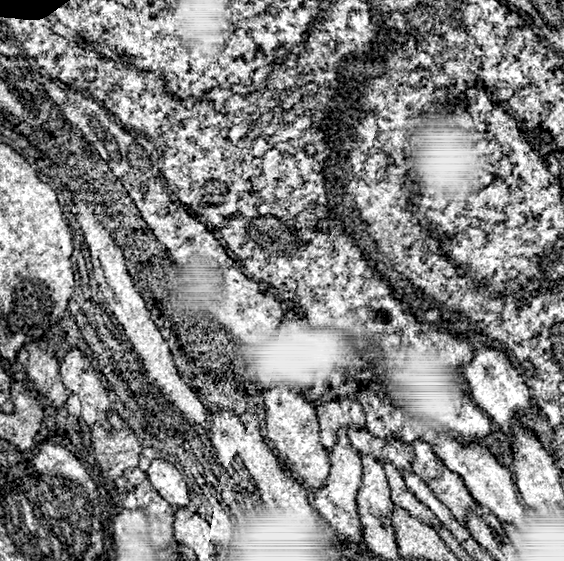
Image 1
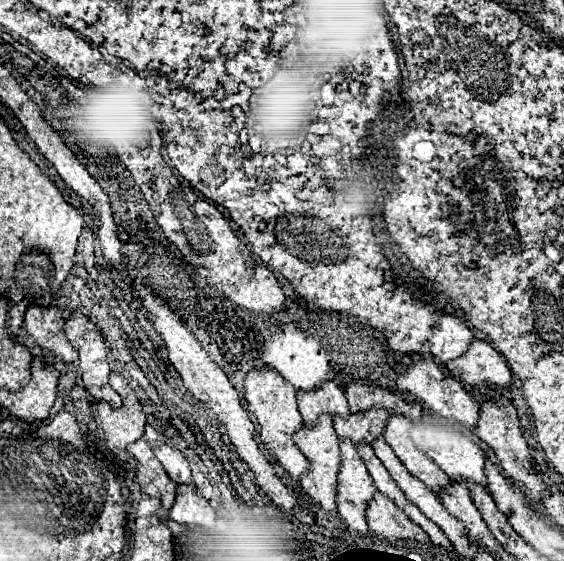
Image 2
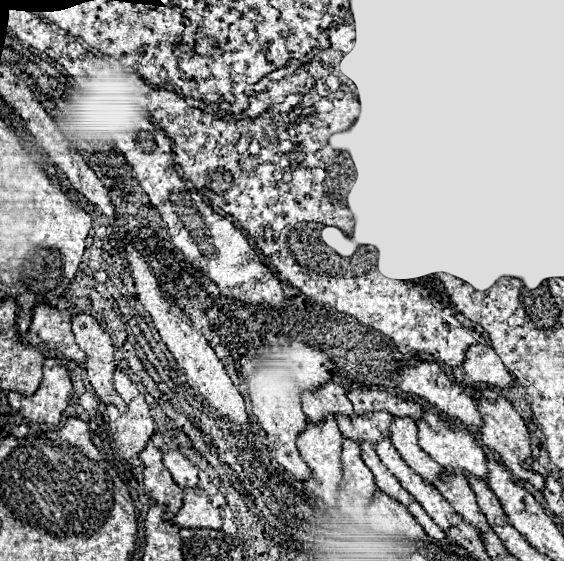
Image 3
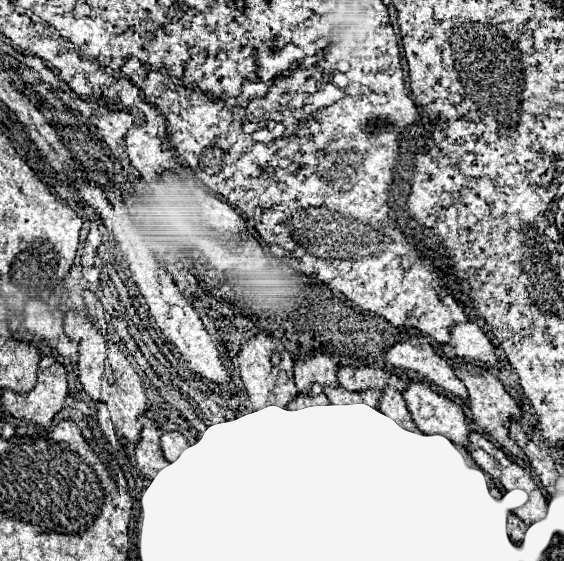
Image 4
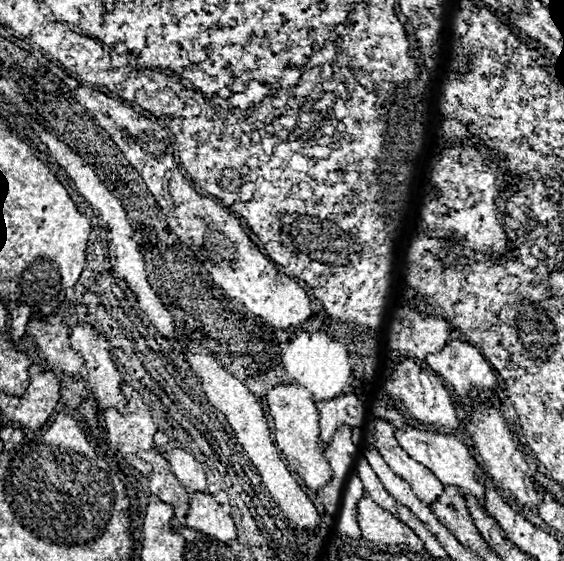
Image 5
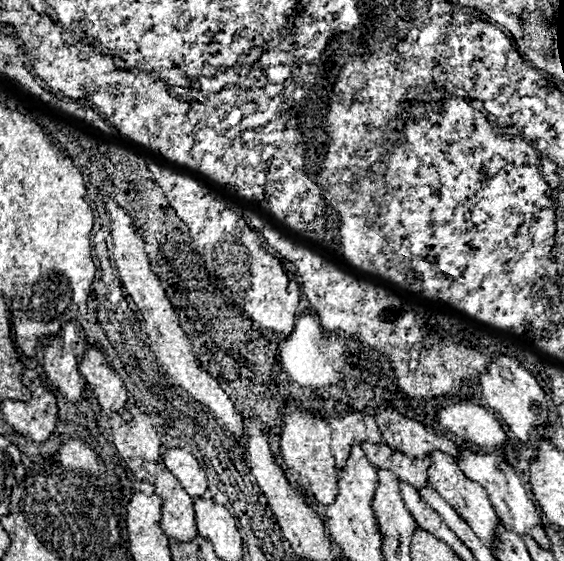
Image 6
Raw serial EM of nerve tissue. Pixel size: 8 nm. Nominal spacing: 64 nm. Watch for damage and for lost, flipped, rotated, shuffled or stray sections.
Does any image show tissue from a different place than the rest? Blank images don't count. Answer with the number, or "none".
none

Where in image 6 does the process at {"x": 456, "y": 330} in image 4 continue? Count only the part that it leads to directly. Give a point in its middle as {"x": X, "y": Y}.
{"x": 512, "y": 390}

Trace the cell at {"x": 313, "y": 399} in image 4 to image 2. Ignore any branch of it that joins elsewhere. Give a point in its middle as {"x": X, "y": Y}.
{"x": 320, "y": 444}

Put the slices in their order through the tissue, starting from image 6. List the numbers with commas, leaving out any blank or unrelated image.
6, 1, 5, 2, 3, 4

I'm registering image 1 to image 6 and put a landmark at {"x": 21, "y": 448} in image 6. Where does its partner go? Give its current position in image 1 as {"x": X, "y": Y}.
{"x": 3, "y": 461}

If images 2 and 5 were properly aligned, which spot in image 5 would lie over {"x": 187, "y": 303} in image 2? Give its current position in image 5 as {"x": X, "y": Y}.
{"x": 204, "y": 308}

